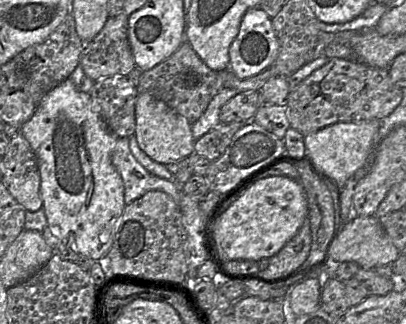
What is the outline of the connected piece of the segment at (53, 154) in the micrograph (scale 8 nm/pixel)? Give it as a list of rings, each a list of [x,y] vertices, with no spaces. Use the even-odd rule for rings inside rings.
[[[66,79],[41,99],[32,117],[20,126],[19,131],[29,142],[37,159],[42,209],[47,226],[76,253],[95,261],[107,256],[125,208],[124,183],[112,164],[112,151],[119,137],[106,126],[90,93],[78,91],[72,81]]]

